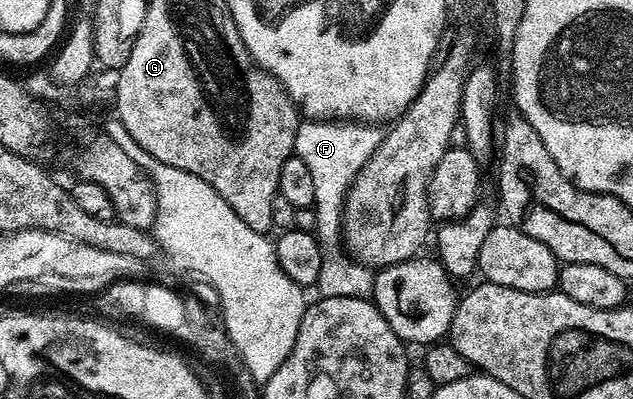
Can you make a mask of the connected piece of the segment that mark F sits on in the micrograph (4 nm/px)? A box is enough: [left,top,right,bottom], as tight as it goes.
[294,119,383,298]

